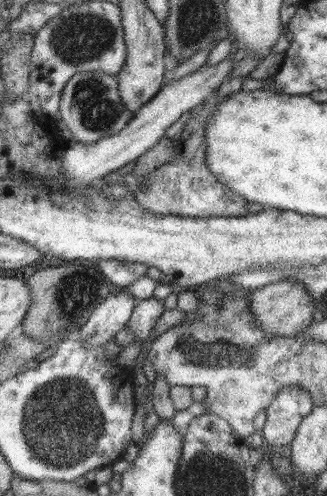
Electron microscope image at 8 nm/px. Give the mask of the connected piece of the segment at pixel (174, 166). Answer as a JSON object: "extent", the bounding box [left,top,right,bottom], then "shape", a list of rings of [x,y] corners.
{"extent":[134,147,247,218],"shape":[[[203,147],[189,160],[183,154],[177,153],[175,159],[167,162],[151,171],[143,185],[137,189],[134,199],[143,210],[161,216],[173,214],[173,216],[205,218],[207,216],[245,216],[247,201],[239,194],[223,186],[217,181],[217,177],[207,169]]]}

